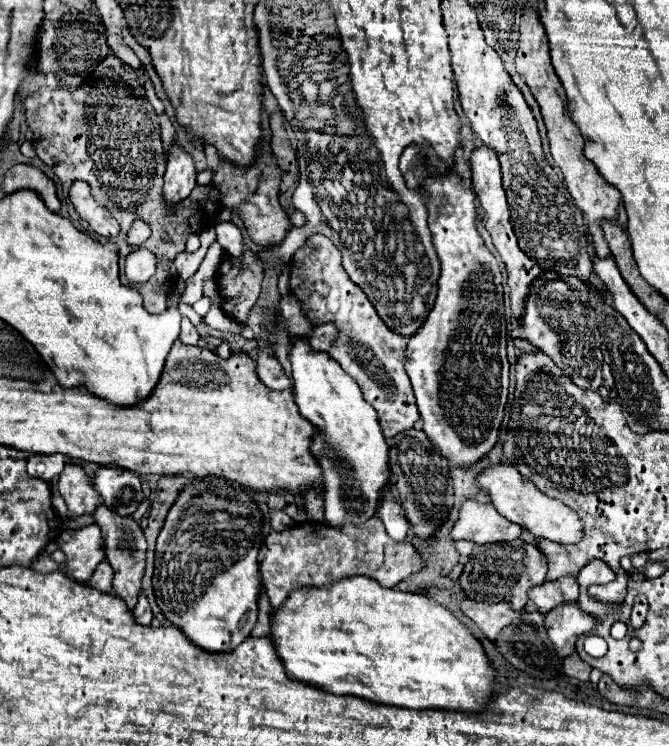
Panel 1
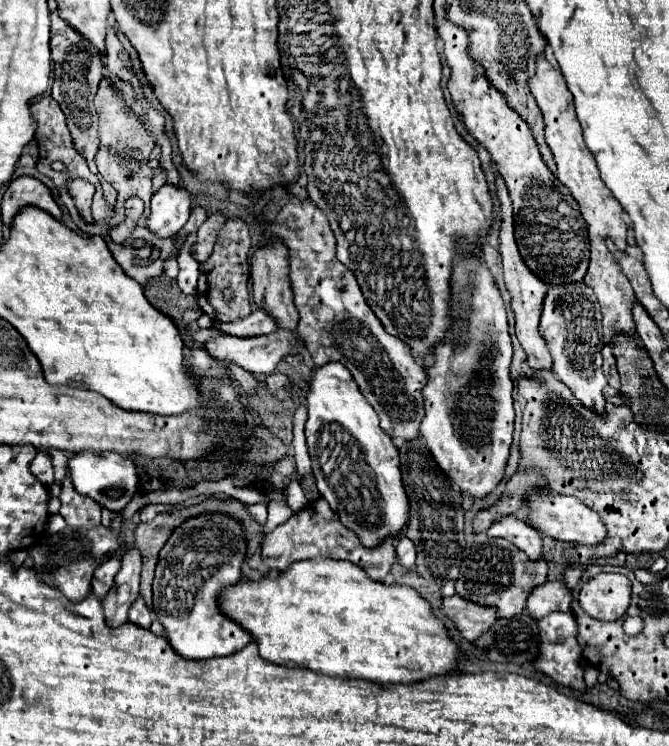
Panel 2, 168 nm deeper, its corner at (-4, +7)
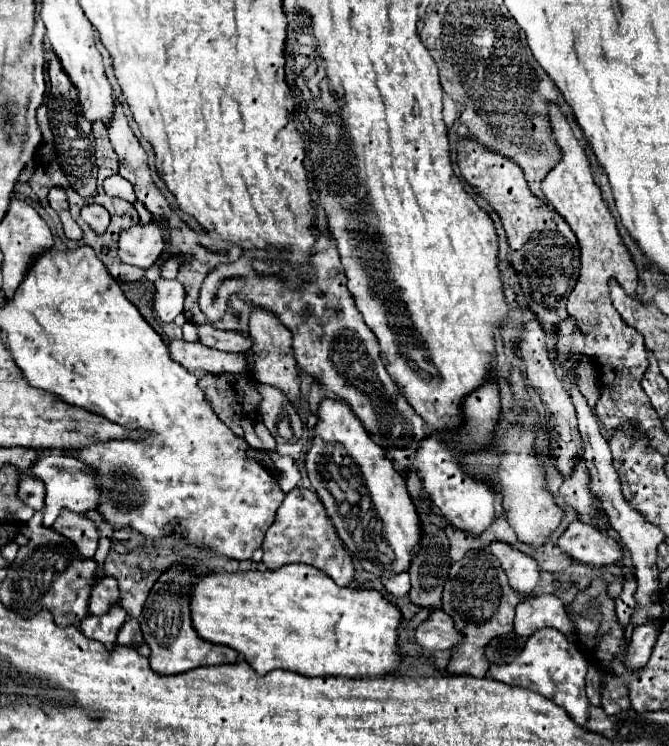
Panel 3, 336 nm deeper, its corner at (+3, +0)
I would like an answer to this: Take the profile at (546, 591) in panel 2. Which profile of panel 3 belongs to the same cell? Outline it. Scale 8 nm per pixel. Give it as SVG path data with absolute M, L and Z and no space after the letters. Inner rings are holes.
M539 595L539 597L527 597L517 605L515 615L515 633L529 637L541 627L553 627L563 631L565 637L575 637L575 627L565 611L565 605L555 595Z

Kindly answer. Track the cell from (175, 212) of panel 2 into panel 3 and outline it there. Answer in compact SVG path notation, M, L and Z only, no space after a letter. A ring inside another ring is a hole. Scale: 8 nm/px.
M151 219L147 225L135 225L121 233L119 257L121 261L137 267L151 267L165 251L165 223Z

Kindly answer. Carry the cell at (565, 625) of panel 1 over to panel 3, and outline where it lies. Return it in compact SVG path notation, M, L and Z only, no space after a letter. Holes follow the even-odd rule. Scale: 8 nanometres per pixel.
M555 629L535 631L535 635L527 639L521 655L513 663L509 663L507 667L499 665L489 669L489 675L493 679L503 681L507 685L531 689L535 693L541 693L545 699L551 699L553 703L561 705L579 725L585 725L589 705L585 695L585 673L587 673L585 657L579 653L573 641L569 641L561 631Z

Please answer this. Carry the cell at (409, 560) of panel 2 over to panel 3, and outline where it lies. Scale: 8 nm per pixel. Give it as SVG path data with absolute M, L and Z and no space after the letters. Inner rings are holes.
M405 571L405 573L399 573L391 579L387 579L385 587L387 587L387 591L391 591L397 597L405 597L409 593L409 573Z

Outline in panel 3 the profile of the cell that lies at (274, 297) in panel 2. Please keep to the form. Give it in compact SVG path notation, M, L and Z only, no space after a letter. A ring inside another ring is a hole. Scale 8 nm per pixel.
M253 307L249 325L249 333L255 339L251 347L255 351L255 379L281 389L289 397L289 401L297 401L301 393L297 363L291 347L291 331L287 331L287 327L283 327L283 323L279 323L279 319L271 315L271 311L263 311L263 307Z

